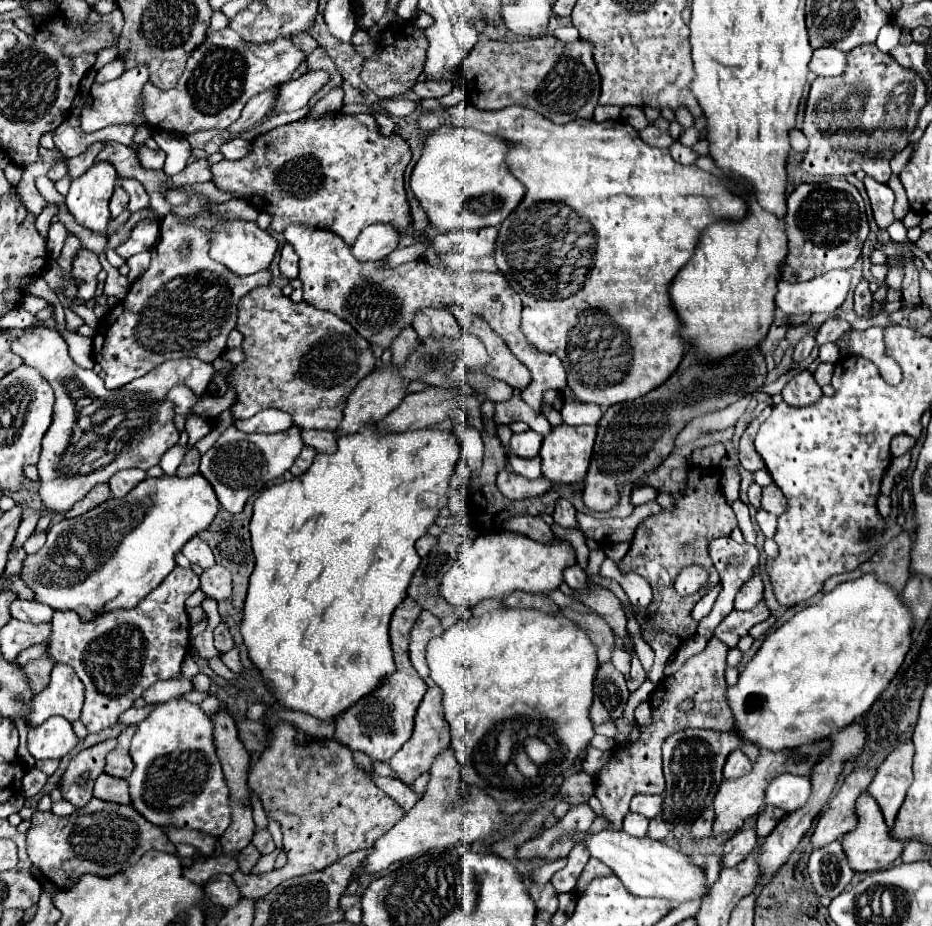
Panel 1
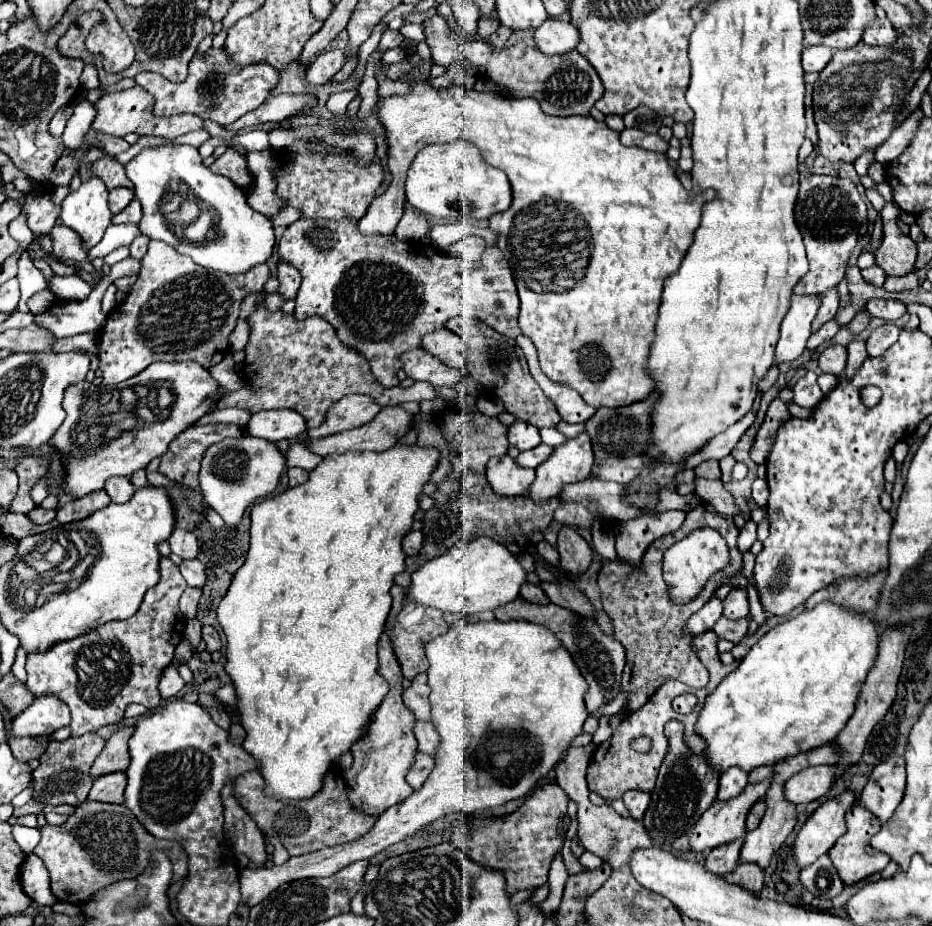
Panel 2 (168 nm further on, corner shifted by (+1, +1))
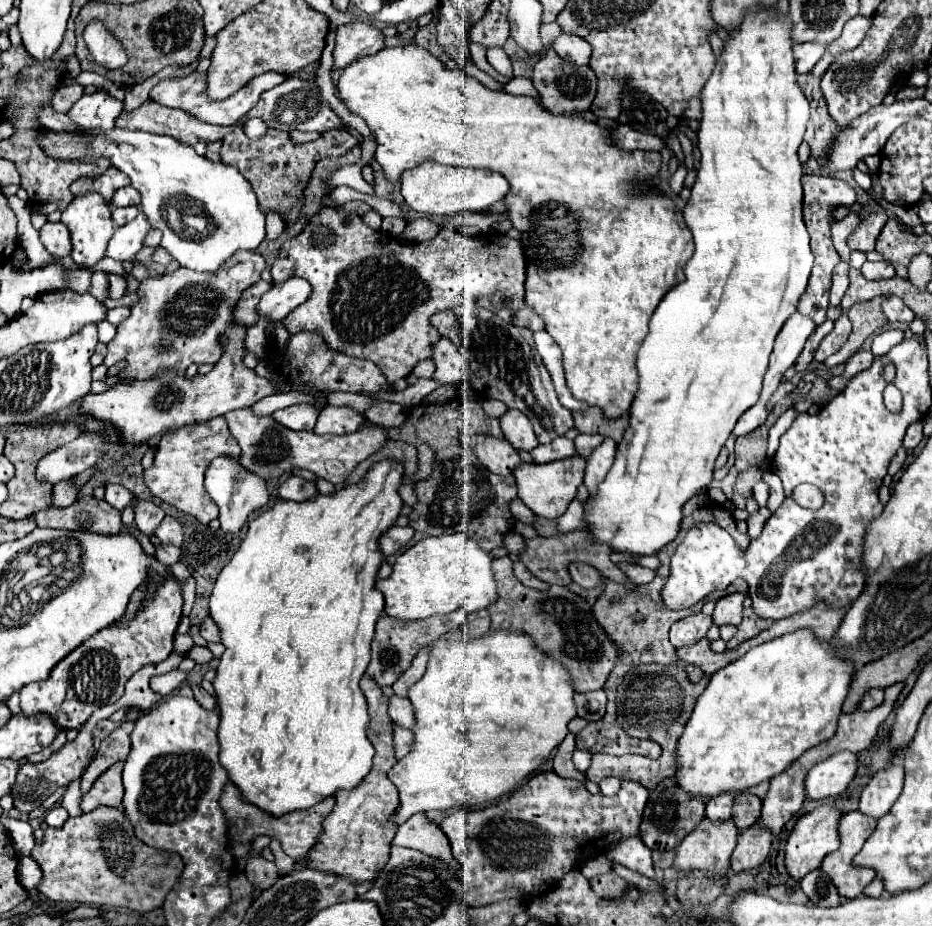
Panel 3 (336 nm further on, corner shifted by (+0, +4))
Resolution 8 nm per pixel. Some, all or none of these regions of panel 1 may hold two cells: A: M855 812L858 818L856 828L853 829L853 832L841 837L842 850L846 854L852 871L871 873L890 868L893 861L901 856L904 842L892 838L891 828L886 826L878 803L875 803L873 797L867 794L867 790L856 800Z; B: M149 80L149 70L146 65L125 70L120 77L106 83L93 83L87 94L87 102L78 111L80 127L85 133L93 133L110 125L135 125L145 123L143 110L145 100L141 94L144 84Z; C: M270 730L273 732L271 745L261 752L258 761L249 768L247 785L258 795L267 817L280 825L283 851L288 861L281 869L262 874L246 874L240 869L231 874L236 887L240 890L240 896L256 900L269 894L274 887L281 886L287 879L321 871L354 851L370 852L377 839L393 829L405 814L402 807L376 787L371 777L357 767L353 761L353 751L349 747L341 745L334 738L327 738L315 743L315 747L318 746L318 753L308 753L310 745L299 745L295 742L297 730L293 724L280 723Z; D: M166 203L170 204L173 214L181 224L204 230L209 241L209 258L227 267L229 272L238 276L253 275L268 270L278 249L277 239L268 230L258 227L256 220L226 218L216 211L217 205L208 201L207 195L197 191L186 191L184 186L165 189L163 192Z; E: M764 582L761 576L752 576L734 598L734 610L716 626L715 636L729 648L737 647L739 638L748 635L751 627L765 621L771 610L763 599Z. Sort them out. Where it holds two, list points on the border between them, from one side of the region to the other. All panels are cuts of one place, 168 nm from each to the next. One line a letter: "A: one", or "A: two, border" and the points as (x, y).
A: one
B: one
C: one
D: one
E: two, border (763, 599), (756, 606), (748, 610), (734, 610)

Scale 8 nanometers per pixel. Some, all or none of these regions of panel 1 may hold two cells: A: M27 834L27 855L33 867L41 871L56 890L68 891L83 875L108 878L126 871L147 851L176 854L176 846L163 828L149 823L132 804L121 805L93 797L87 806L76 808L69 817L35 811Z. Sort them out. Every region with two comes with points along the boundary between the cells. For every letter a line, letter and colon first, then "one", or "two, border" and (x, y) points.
A: one

